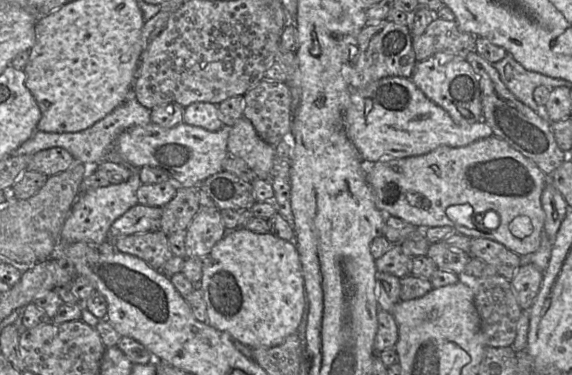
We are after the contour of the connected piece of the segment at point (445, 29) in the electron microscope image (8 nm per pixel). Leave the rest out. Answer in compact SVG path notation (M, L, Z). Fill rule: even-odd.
M435 18L419 37L413 37L412 45L417 62L435 54L465 59L475 51L476 38L462 32L454 21Z

